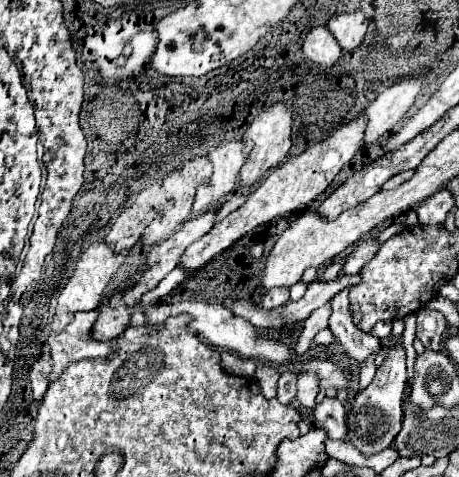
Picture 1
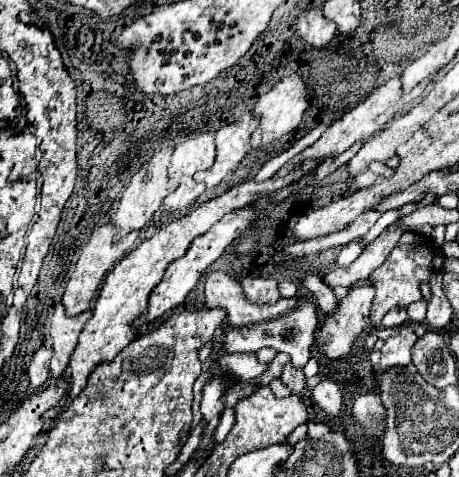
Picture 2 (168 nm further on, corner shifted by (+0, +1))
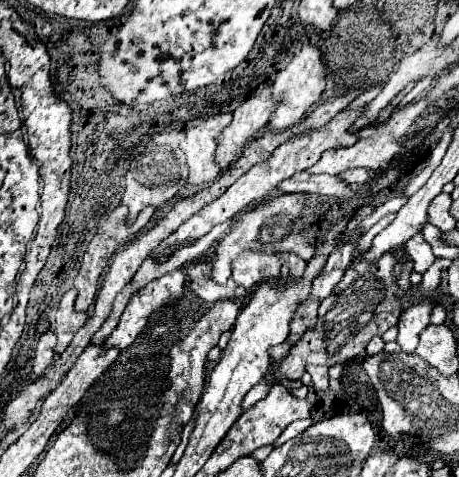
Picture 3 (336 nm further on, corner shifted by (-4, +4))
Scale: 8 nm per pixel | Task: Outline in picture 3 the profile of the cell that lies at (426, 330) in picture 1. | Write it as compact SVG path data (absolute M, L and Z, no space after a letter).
M414 237L406 245L408 245L408 253L414 261L414 267L430 267L434 263L436 257L432 253L432 247L424 241L424 237Z

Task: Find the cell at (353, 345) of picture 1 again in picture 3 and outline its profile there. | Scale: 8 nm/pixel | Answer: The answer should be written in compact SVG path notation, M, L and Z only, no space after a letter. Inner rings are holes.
M280 253L280 259L288 263L292 279L302 279L302 275L304 275L304 271L306 271L306 261L304 261L304 259L300 259L300 257L294 255L294 253ZM300 273L302 273L302 275L300 275ZM294 275L300 275L300 277L294 277Z

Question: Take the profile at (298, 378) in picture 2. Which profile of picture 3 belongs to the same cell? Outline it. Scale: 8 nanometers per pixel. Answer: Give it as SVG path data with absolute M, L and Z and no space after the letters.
M390 253L382 255L382 259L374 267L366 267L366 263L354 261L346 269L342 281L330 293L330 297L320 303L318 323L314 325L314 329L310 329L304 335L302 343L296 343L284 359L272 361L272 369L280 371L290 381L298 381L304 375L306 365L310 363L332 367L336 363L346 363L348 359L362 355L368 341L396 325L400 317L402 301L394 299L394 275L390 275L392 269L394 255Z

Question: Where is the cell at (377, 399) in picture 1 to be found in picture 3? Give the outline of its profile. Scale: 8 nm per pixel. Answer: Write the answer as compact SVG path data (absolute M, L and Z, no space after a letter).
M420 301L402 311L402 315L398 319L396 343L402 347L404 353L414 353L422 329L426 329L430 323L432 307L434 307L432 301Z

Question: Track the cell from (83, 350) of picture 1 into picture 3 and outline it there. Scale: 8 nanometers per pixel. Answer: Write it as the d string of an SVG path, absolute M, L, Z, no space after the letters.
M70 289L60 305L57 307L55 315L55 327L53 328L56 337L58 337L58 343L56 343L56 353L60 355L62 351L66 351L66 347L70 345L70 339L74 337L74 333L86 323L88 319L88 313L76 313L74 311L74 297L76 297L76 291Z

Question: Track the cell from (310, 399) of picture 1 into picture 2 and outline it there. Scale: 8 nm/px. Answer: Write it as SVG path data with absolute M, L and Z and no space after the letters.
M300 300L298 306L294 310L290 310L290 314L282 316L282 318L274 318L270 322L260 322L254 326L242 326L242 328L228 328L224 332L224 350L226 352L258 352L260 348L268 346L274 348L276 352L284 352L290 354L290 360L294 366L306 366L306 362L310 360L310 346L314 344L314 330L318 326L318 308L314 302L308 300Z

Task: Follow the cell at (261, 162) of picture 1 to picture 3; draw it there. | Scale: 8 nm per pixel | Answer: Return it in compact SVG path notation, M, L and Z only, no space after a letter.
M304 45L302 51L288 63L284 71L280 71L278 79L272 85L272 99L276 101L276 111L268 123L272 131L288 129L302 121L306 111L320 99L324 85L326 85L326 67L320 61L320 51L312 45Z

